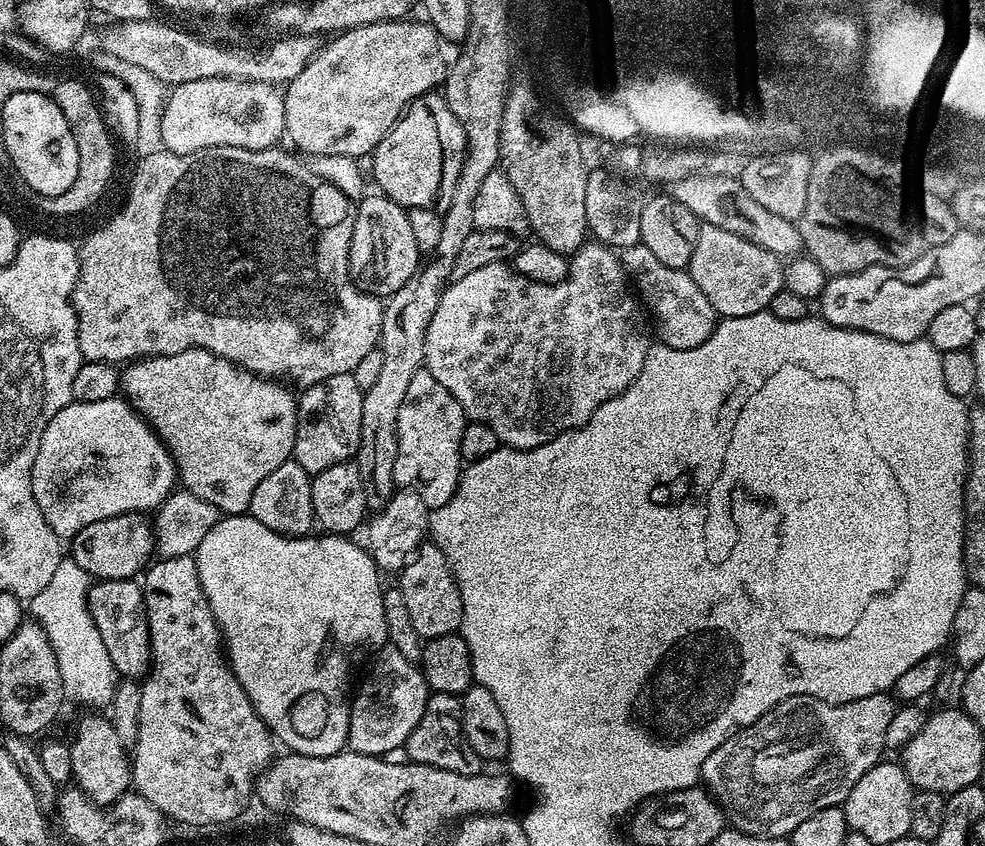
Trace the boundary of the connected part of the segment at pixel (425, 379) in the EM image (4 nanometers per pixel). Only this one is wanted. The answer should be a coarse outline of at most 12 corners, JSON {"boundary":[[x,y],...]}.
{"boundary":[[422,366],[398,410],[397,489],[429,509],[460,485],[466,417]]}

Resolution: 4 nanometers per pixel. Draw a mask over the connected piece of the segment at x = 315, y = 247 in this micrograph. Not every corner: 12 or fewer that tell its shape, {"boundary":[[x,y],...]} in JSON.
{"boundary":[[273,146],[152,156],[78,252],[80,355],[355,373],[353,201]]}

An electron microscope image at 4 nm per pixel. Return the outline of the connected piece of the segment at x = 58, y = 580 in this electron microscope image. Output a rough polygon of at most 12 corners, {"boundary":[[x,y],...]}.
{"boundary":[[71,558],[30,601],[69,701],[107,705],[118,673]]}

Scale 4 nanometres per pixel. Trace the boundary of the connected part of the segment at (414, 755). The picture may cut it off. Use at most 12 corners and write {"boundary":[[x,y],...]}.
{"boundary":[[432,692],[402,748],[413,764],[482,772],[460,696]]}

